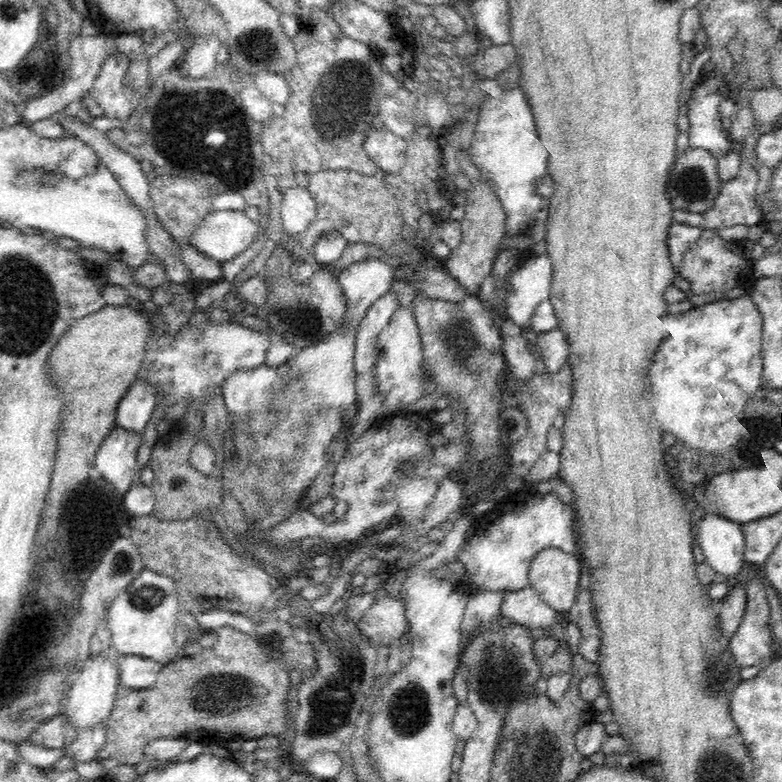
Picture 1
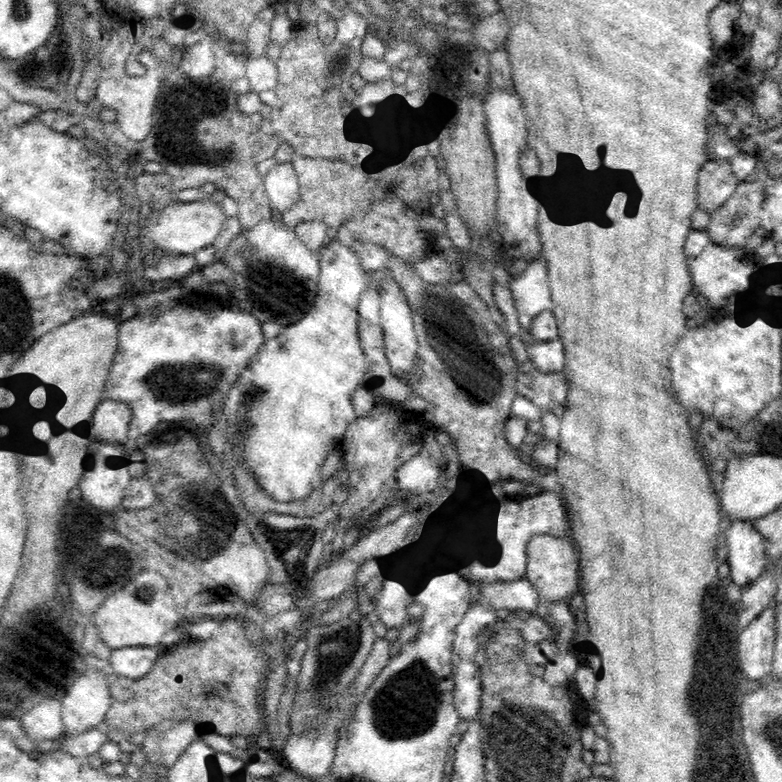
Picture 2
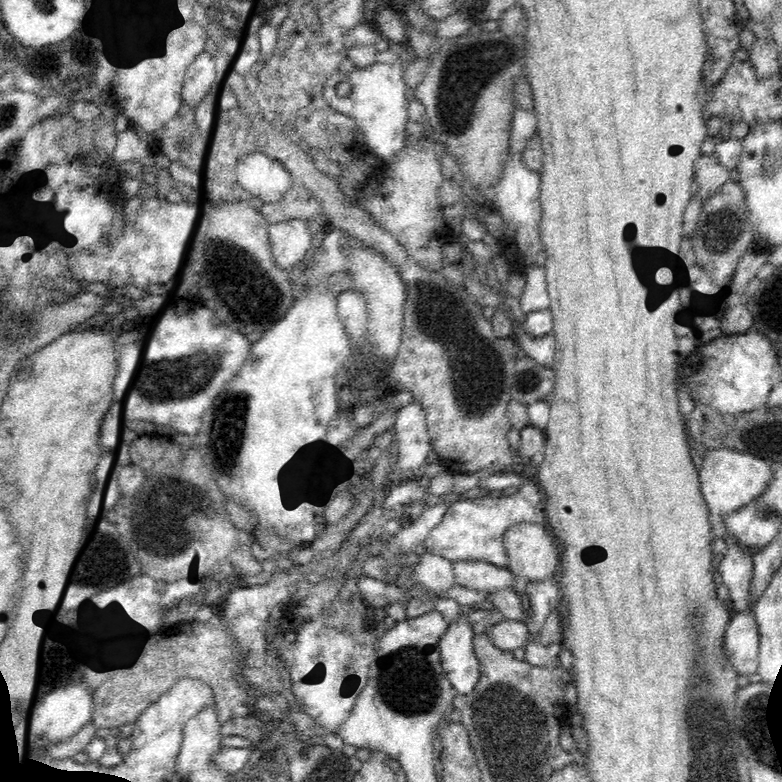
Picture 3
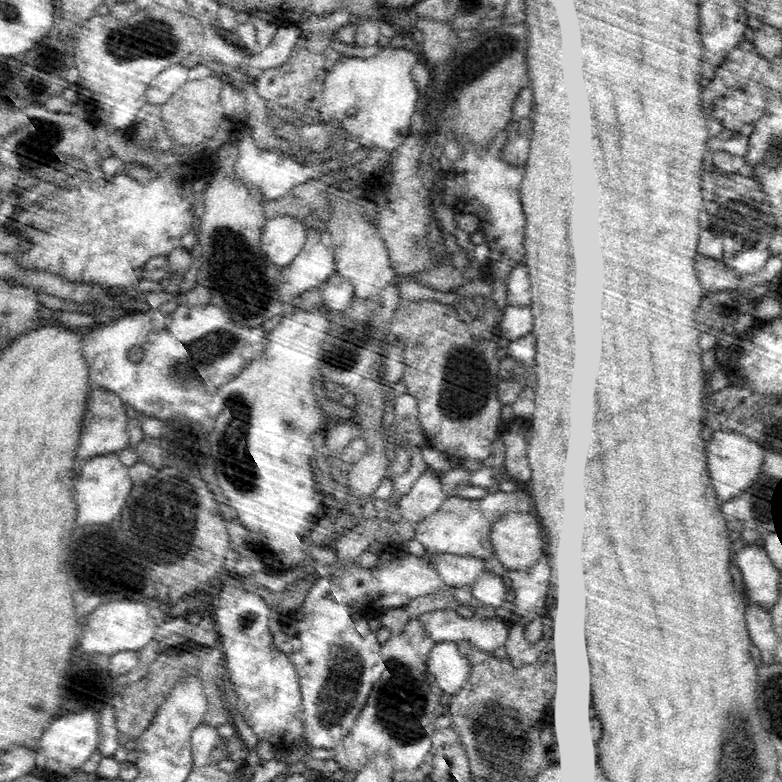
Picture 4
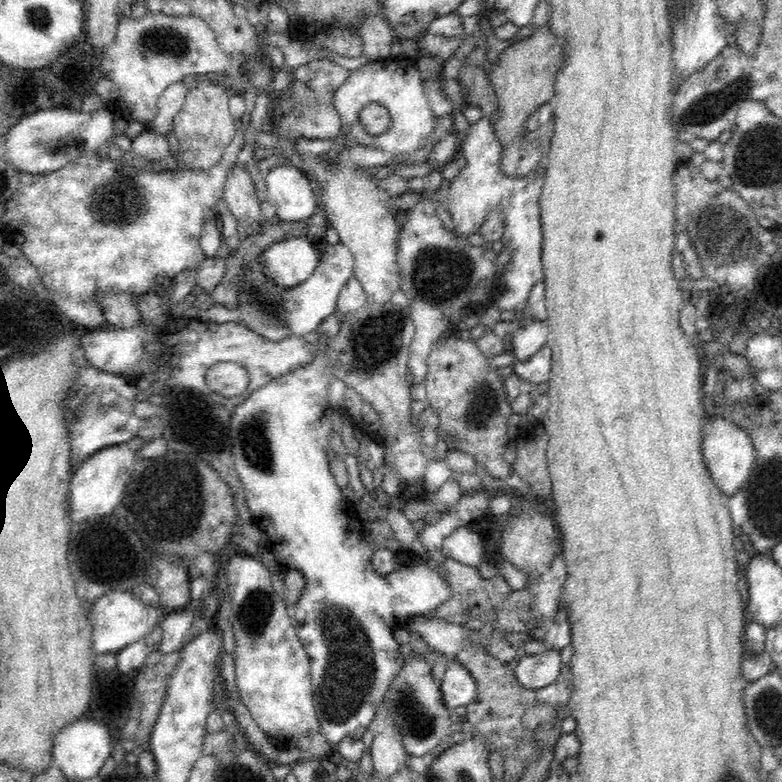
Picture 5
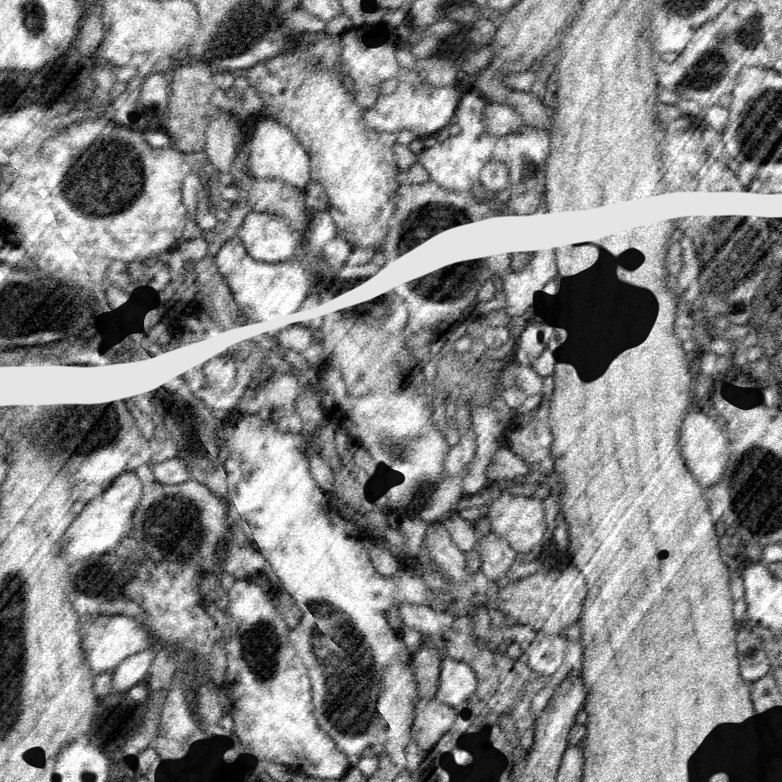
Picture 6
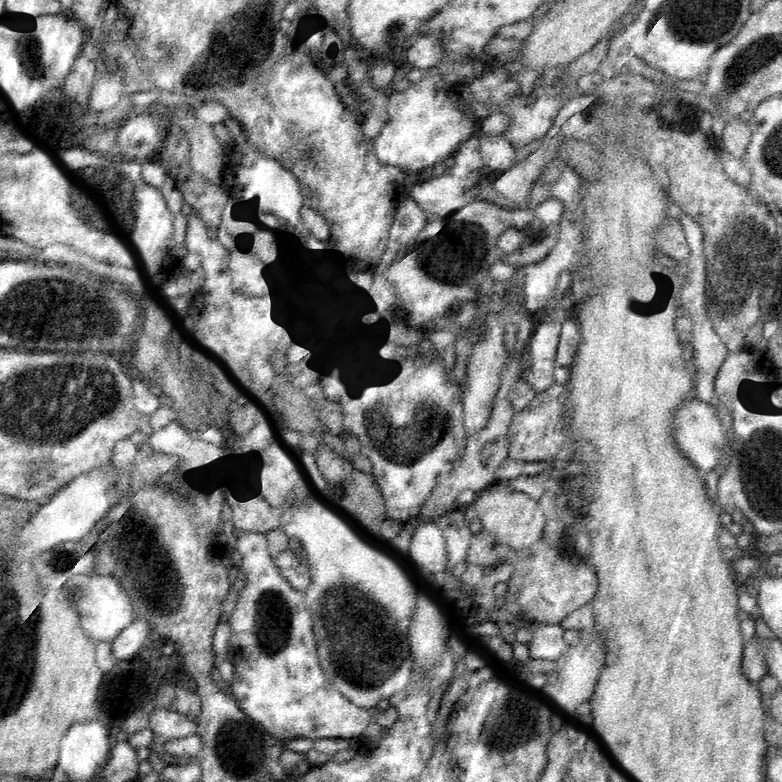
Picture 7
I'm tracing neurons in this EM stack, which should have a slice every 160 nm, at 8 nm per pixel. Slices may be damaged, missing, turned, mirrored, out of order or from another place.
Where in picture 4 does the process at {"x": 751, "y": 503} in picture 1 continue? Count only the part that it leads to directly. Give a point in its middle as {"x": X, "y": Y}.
{"x": 734, "y": 463}

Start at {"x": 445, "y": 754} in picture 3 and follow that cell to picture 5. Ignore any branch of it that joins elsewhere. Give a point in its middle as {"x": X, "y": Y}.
{"x": 462, "y": 779}

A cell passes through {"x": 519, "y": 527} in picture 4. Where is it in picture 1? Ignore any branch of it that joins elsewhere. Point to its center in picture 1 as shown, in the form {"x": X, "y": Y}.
{"x": 557, "y": 577}

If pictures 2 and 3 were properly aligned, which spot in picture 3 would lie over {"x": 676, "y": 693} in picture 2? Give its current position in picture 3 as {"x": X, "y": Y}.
{"x": 664, "y": 689}

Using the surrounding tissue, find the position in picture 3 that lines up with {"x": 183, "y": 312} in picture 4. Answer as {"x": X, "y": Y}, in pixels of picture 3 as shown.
{"x": 181, "y": 323}

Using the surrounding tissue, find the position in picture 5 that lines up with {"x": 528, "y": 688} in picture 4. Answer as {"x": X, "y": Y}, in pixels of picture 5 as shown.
{"x": 542, "y": 708}

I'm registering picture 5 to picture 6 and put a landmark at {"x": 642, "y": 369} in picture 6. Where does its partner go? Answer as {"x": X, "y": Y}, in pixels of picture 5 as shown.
{"x": 646, "y": 367}

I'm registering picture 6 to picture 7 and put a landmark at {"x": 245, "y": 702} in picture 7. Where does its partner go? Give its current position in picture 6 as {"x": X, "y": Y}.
{"x": 238, "y": 736}

